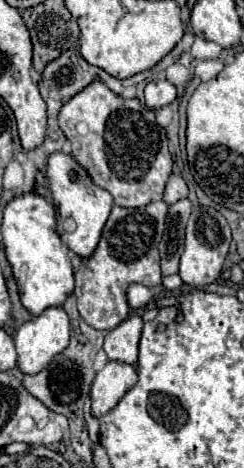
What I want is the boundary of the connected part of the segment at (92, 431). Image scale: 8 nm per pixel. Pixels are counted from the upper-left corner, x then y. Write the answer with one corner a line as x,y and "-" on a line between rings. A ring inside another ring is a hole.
85,406
85,422
87,422
89,438
93,440
93,444
97,444
99,442
99,422
89,414
89,406

